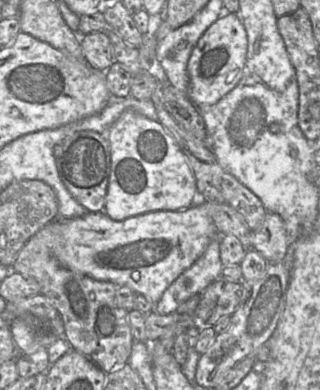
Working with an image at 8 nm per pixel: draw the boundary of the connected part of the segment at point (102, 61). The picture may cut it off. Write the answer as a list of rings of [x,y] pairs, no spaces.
[[[103,32],[81,36],[80,45],[85,61],[93,69],[105,72],[114,63],[112,45]]]

